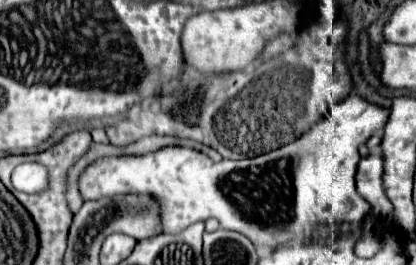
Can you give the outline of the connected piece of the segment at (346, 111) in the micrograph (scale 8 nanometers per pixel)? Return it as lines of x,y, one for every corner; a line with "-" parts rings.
358,95
346,97
342,103
334,105
330,115
296,139
290,145
284,145
276,151
230,161
222,159
214,163
208,155
194,149
178,149
178,153
164,153
164,147
146,153
146,155
120,155
120,157
102,157
90,163
78,179
78,191
84,201
96,201
102,197
134,193
134,195
152,195
160,207
162,233
180,233
196,221
206,221
210,217
220,221
222,229
238,231
246,235
258,249
270,249
288,243
290,239
300,239
310,225
340,225
340,223
360,223
368,217
370,205
356,193
356,165
360,161
358,147
364,145
374,131
384,129
388,111
376,105
366,103

